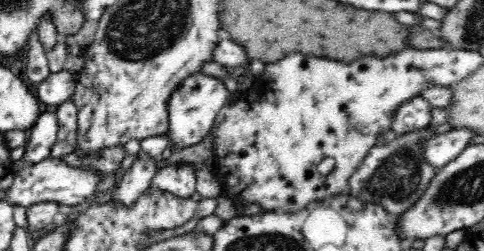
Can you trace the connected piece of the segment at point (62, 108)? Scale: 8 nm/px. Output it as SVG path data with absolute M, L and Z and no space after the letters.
M72 100L57 105L55 111L59 126L57 141L52 145L50 155L45 160L50 160L50 158L60 159L75 152L78 144L77 112L78 109Z

